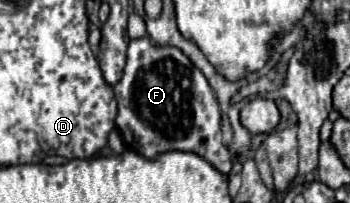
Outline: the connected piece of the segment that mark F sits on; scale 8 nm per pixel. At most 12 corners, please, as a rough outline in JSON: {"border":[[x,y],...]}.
{"border":[[132,40],[116,128],[146,158],[230,174],[222,112],[174,46]]}

